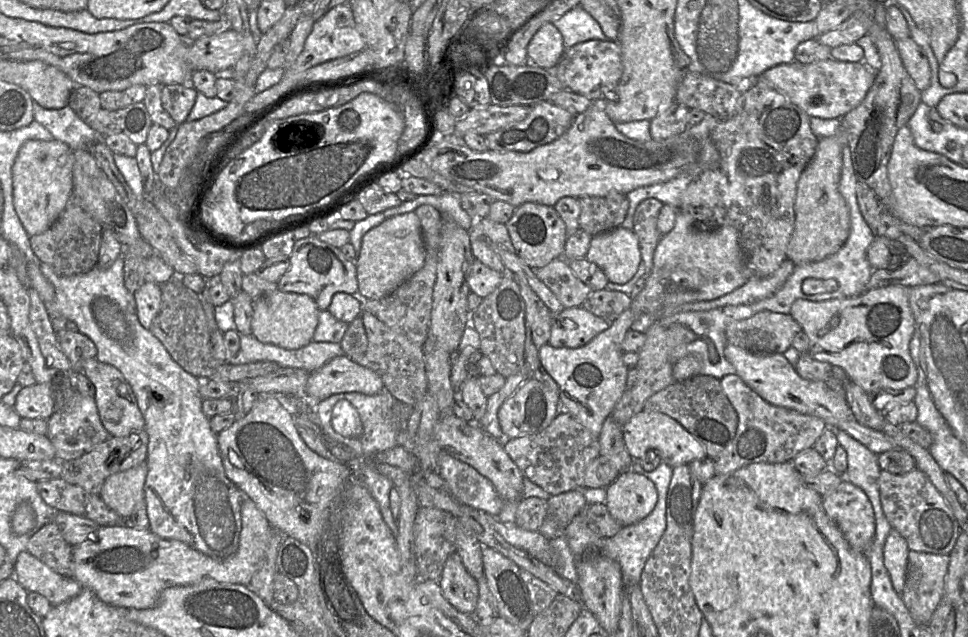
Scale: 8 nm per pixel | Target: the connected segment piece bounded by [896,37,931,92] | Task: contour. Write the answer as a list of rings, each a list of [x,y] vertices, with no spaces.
[[[912,37],[898,40],[896,43],[905,69],[916,87],[923,92],[931,82],[931,68],[925,52]]]

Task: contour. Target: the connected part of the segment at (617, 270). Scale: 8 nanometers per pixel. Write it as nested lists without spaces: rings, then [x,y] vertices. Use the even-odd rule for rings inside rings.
[[[622,226],[593,237],[585,259],[596,264],[609,282],[625,284],[641,262],[640,243],[632,230]]]

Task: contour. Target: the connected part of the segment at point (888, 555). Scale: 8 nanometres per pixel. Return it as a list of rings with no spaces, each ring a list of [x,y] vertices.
[[[892,529],[883,547],[883,562],[899,595],[905,586],[909,552],[907,541]]]

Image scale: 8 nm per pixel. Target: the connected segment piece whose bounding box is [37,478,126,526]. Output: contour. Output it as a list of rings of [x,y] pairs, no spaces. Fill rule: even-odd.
[[[61,478],[37,482],[37,491],[43,501],[57,511],[86,517],[100,526],[122,525],[126,520],[109,508],[100,494],[89,493]]]

